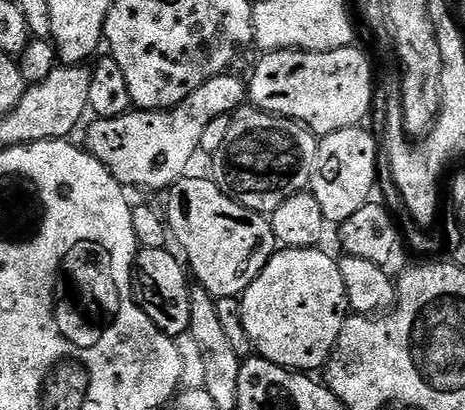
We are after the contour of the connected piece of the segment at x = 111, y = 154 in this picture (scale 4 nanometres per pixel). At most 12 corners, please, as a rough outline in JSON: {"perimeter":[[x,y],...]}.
{"perimeter":[[217,74],[172,109],[92,120],[85,148],[120,185],[170,190],[209,123],[244,108]]}

